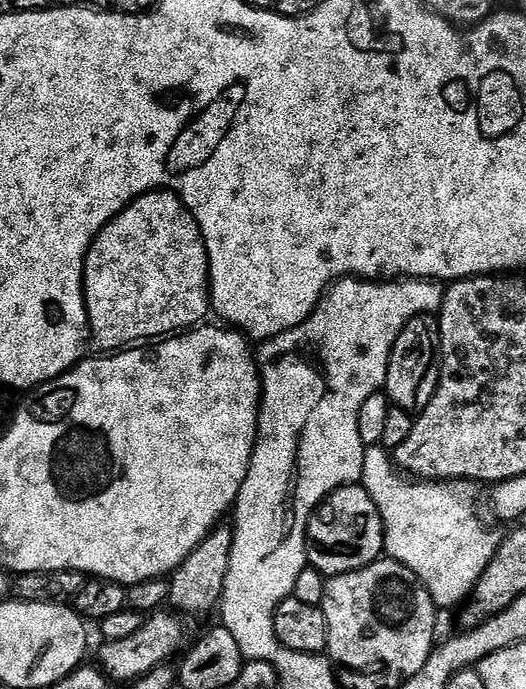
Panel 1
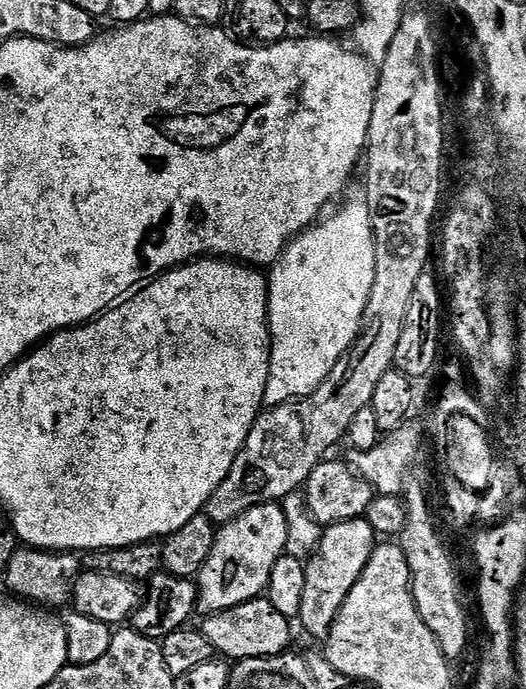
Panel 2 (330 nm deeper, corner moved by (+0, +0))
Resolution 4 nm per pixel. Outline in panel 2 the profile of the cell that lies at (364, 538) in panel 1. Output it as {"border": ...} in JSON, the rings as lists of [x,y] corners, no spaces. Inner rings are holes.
{"border":[[[349,518],[337,524],[327,525],[321,531],[320,545],[306,561],[306,587],[302,593],[302,610],[298,624],[319,642],[327,641],[334,618],[346,602],[346,594],[354,590],[354,582],[362,574],[370,554],[376,549],[378,537],[366,518]]]}

